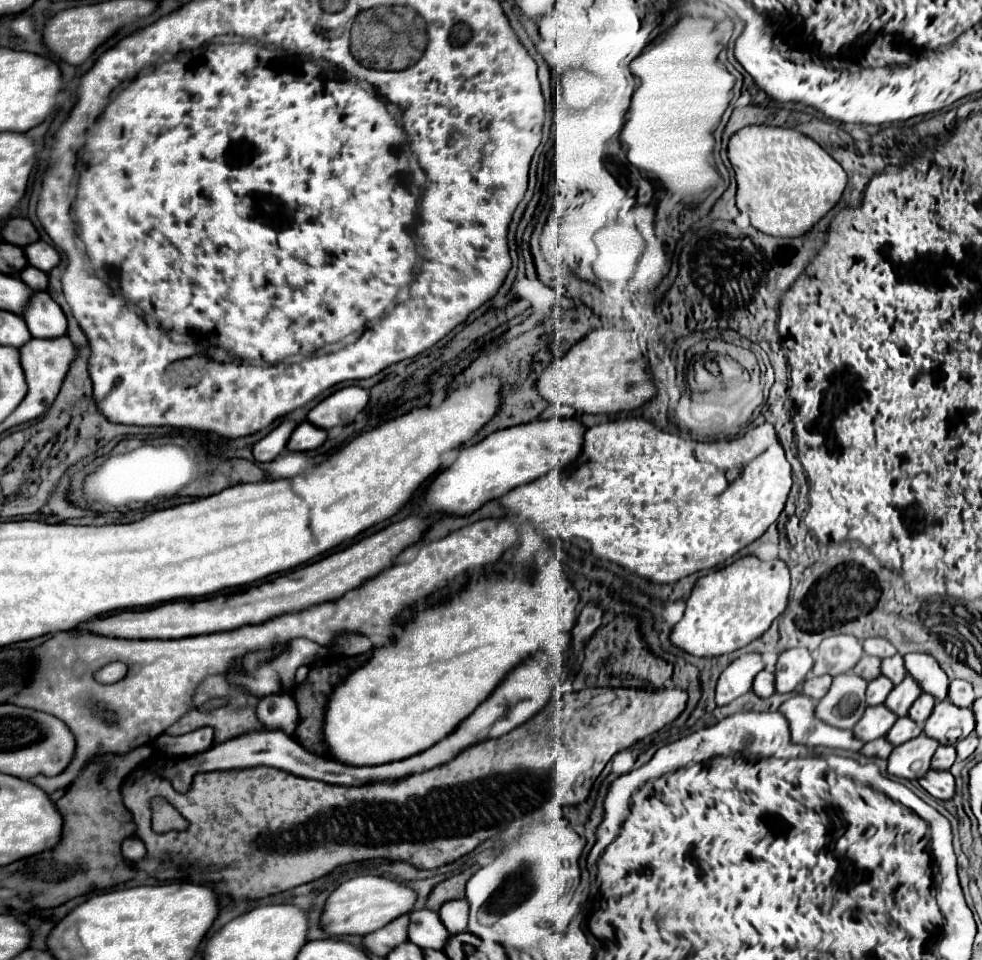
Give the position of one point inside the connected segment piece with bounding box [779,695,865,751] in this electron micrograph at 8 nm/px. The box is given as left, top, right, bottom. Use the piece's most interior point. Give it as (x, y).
(805, 728)

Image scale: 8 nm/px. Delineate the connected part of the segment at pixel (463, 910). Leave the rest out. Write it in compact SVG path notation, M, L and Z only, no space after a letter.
M461 899L461 901L447 901L439 909L439 917L441 917L443 925L447 927L447 931L451 935L467 931L467 915L469 915L469 905L467 905L465 899Z

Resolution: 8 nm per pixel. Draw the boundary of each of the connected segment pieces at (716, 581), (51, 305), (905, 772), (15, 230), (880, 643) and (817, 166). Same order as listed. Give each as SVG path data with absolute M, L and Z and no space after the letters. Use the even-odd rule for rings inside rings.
M755 555L741 557L729 567L713 571L697 581L697 585L693 587L687 599L687 609L683 619L671 631L671 643L695 657L717 657L723 653L733 653L749 645L757 637L761 637L771 627L773 619L781 615L783 609L787 607L787 595L789 595L789 569L785 562L781 559L761 561Z
M45 291L33 293L23 319L37 339L57 339L67 335L67 317Z
M919 735L899 747L893 749L889 755L887 771L895 777L903 779L917 779L923 773L931 771L931 757L939 743L927 735Z
M11 219L3 229L3 237L7 243L19 245L19 247L27 247L39 241L39 233L29 219Z
M871 637L871 639L865 639L863 641L863 657L865 655L877 655L881 659L885 657L891 657L897 653L897 649L887 641L887 639L881 639L881 637Z
M745 127L737 131L729 141L729 161L737 175L737 209L747 213L751 225L771 237L803 237L821 221L841 199L849 185L849 177L843 167L823 151L813 139L795 129L783 127Z

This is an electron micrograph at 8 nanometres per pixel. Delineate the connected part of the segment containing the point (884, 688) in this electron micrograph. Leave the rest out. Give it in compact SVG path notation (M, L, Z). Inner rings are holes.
M877 677L873 681L869 681L867 687L867 705L881 705L887 695L891 693L895 685L891 685L891 681L887 681L887 677Z

